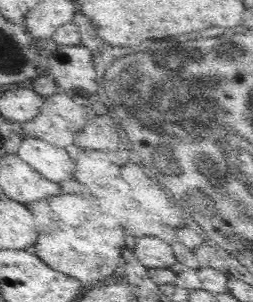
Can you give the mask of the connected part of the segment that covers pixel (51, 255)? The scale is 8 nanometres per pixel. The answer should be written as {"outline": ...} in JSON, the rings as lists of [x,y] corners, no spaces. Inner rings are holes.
{"outline":[[[58,194],[44,198],[40,202],[26,205],[34,214],[38,240],[34,244],[34,254],[44,260],[50,268],[78,278],[83,286],[99,285],[120,264],[124,242],[124,228],[118,218],[104,212],[100,202],[92,202],[91,194]]]}

